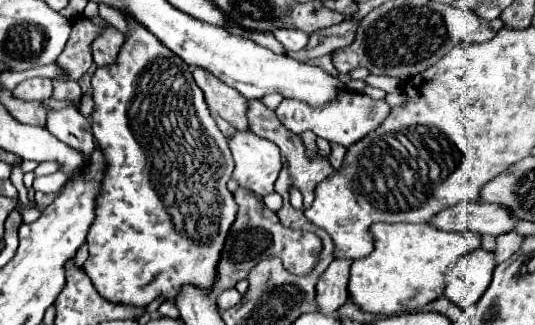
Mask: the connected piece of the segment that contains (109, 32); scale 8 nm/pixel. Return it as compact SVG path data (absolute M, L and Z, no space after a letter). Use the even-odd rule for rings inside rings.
M92 16L90 22L94 26L100 26L100 38L96 38L96 42L92 42L92 56L94 56L96 66L112 64L118 56L118 50L124 42L124 36L114 26L104 22L100 16Z

